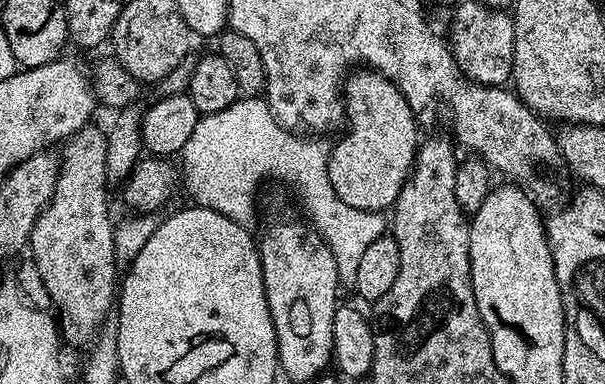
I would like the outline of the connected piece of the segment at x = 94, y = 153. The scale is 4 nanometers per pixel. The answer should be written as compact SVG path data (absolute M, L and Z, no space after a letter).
M88 126L82 128L79 132L75 133L70 140L66 141L65 148L67 148L67 160L62 161L59 177L57 178L57 186L55 193L51 199L51 203L47 205L47 209L39 216L39 220L33 226L31 231L31 242L29 245L29 253L35 259L35 268L39 271L39 280L43 283L43 288L47 291L47 296L53 303L59 307L59 316L57 312L57 323L61 329L61 340L64 345L72 344L75 348L83 348L83 350L90 349L91 345L99 339L103 323L107 320L107 315L112 315L113 309L117 304L117 276L115 280L115 263L117 257L115 254L115 229L116 225L111 224L111 212L107 209L107 187L109 181L107 179L107 137L104 129L95 128L96 126Z

